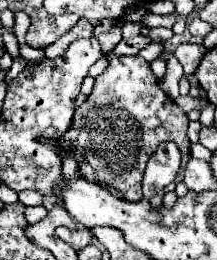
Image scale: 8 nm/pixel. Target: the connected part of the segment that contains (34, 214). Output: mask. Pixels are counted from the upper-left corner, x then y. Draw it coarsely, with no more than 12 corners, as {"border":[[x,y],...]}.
{"border":[[43,205],[27,207],[25,217],[29,224],[48,214]]}

